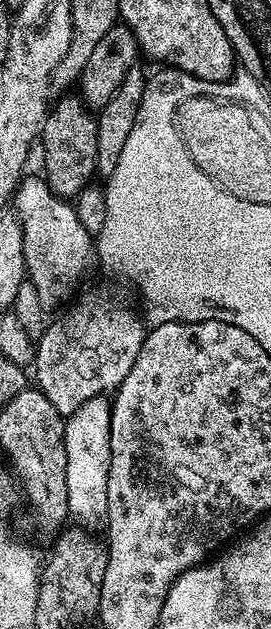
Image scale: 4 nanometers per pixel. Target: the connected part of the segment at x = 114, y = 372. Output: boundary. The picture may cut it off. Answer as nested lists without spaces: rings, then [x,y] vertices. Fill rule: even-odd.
[[[125,286],[122,287],[98,287],[95,291],[88,292],[87,295],[79,294],[77,298],[75,298],[73,302],[71,302],[69,306],[61,312],[63,315],[60,316],[55,323],[54,320],[47,322],[45,331],[43,331],[41,335],[37,336],[36,346],[34,349],[34,362],[32,364],[34,375],[38,378],[38,380],[36,380],[36,386],[39,391],[44,393],[44,397],[48,397],[48,401],[52,401],[52,405],[56,405],[56,409],[63,417],[69,417],[73,411],[80,409],[80,405],[84,405],[84,401],[92,401],[92,397],[96,397],[97,395],[106,395],[107,393],[113,392],[122,384],[124,377],[128,377],[128,369],[132,369],[132,365],[136,365],[136,353],[140,353],[140,345],[144,345],[148,327],[144,322],[143,316],[140,314],[139,308],[136,306],[135,296],[131,294]]]

